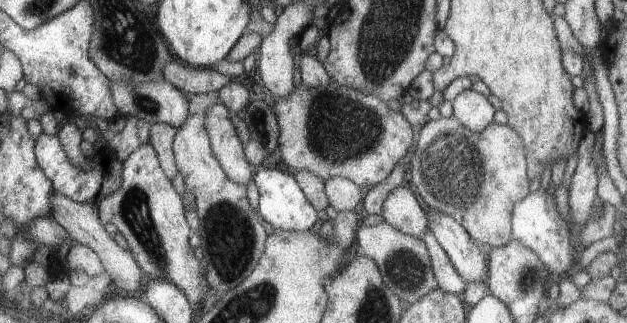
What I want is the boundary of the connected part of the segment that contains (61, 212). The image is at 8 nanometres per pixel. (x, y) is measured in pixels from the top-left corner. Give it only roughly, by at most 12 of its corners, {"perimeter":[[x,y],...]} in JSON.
{"perimeter":[[50,192],[52,219],[88,246],[121,294],[144,274],[104,230],[97,206]]}

